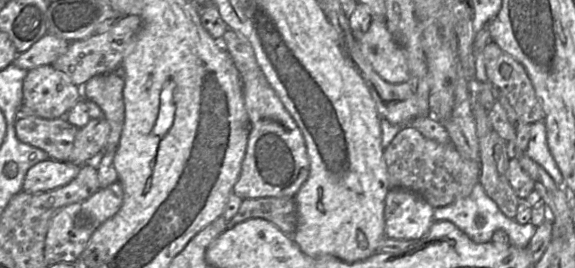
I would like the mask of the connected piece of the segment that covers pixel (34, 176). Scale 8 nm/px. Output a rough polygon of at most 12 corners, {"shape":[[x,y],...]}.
{"shape":[[48,158],[27,171],[22,190],[54,190],[80,167]]}

